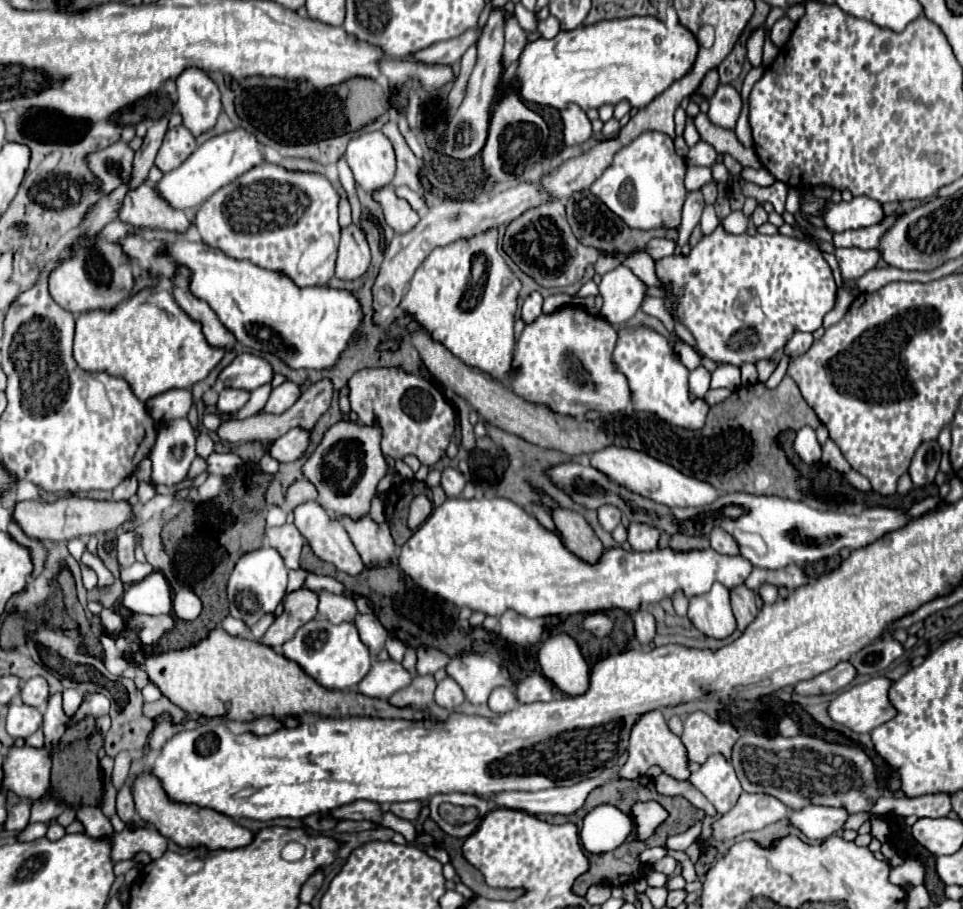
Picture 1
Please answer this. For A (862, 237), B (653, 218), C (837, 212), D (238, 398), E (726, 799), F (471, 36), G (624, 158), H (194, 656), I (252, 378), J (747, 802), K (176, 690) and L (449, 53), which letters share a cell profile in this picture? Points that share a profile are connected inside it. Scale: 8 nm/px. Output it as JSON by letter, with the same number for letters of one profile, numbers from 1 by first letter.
{"A":1,"B":2,"C":3,"D":4,"E":5,"F":6,"G":2,"H":7,"I":8,"J":9,"K":7,"L":6}

